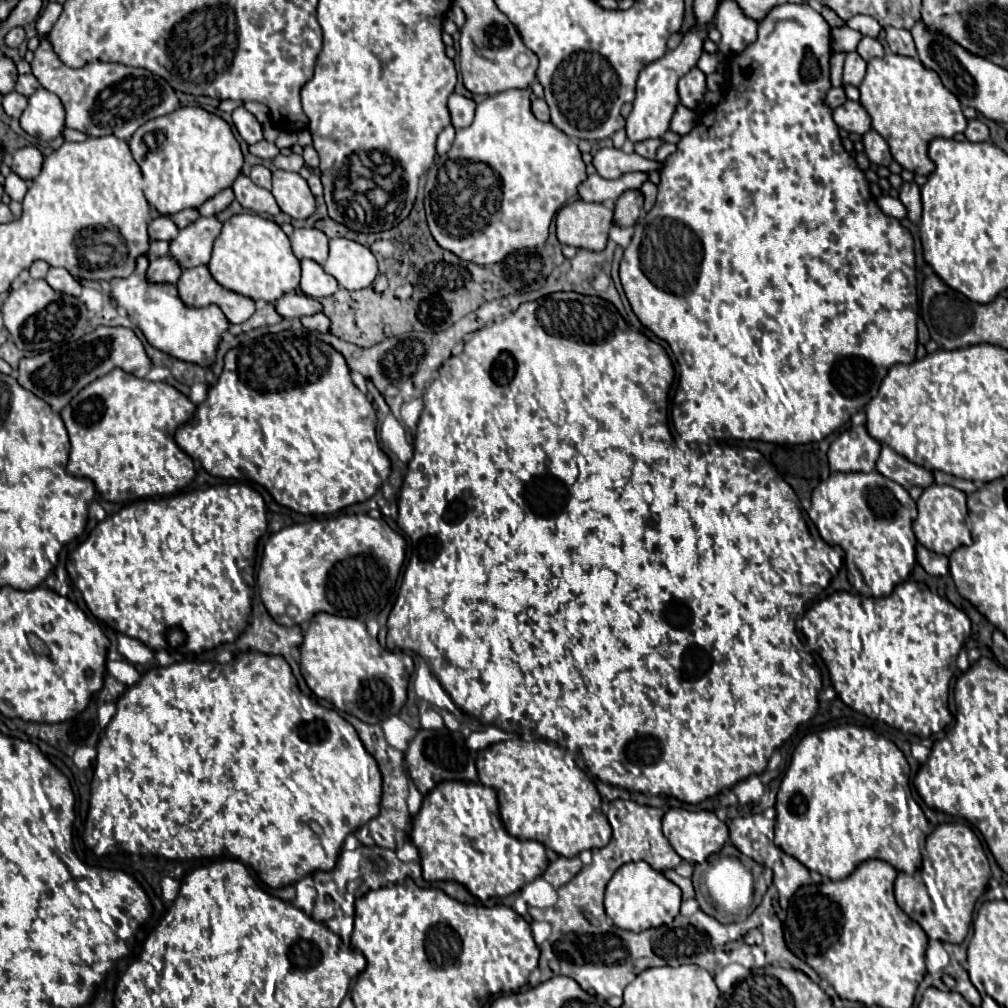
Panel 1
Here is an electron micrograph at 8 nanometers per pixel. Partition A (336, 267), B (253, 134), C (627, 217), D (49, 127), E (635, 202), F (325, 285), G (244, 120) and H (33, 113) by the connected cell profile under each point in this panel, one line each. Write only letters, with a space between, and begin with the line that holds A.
A
B G
C E
D H
F

